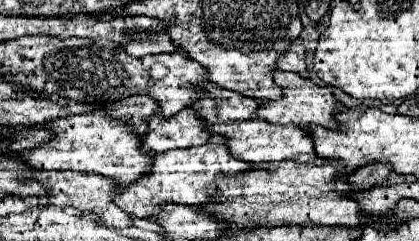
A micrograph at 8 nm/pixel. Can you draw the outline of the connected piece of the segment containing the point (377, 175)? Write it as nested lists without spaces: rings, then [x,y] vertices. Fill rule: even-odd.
[[[371,162],[357,169],[348,180],[357,189],[368,190],[370,187],[385,185],[391,169],[389,164]]]

